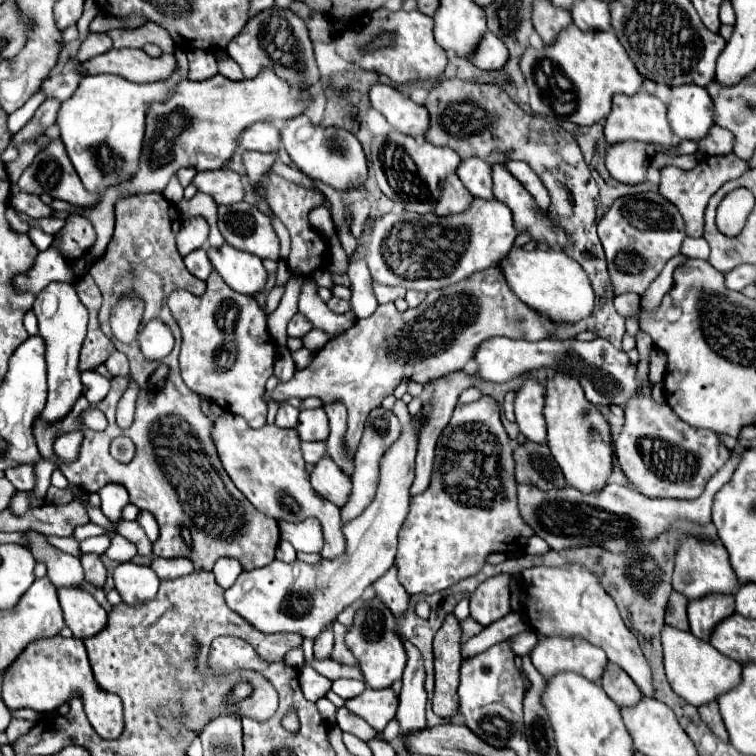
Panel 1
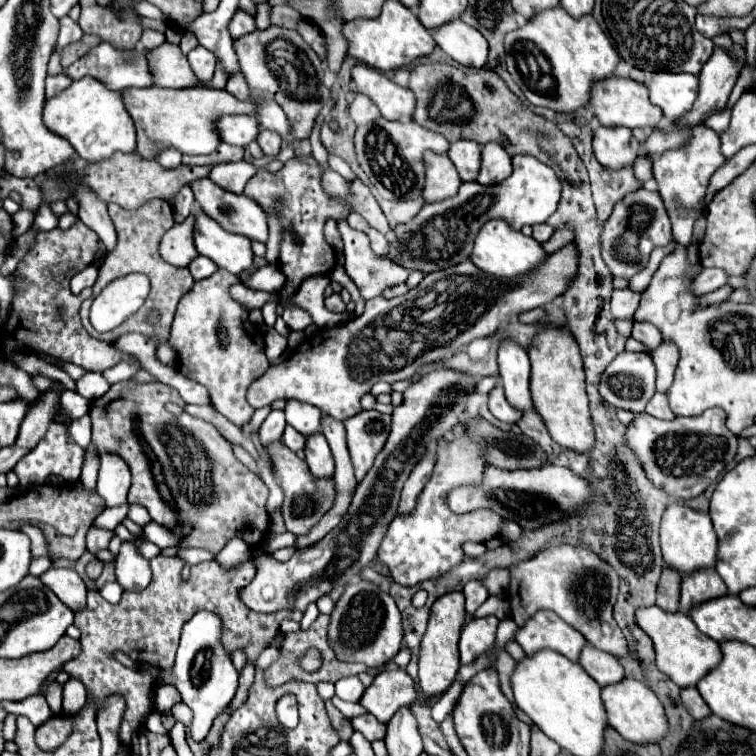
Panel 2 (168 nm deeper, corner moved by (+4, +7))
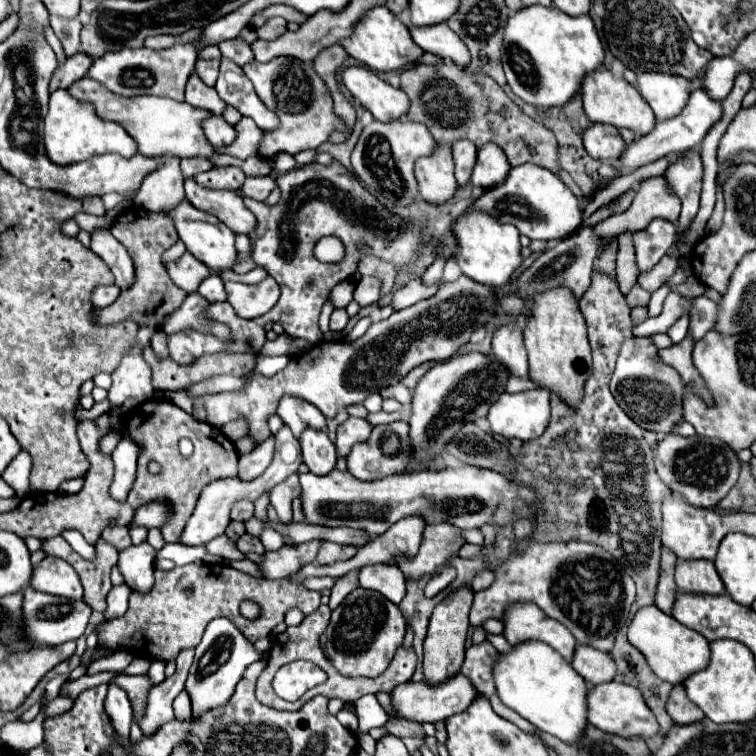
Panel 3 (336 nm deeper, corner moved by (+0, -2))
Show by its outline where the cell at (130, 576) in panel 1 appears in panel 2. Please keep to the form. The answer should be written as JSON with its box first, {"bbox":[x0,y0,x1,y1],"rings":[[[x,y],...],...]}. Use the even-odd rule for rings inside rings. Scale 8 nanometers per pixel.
{"bbox":[115,542,151,590],"rings":[[[123,542],[115,558],[115,576],[123,590],[143,590],[151,582],[149,560],[137,554],[131,542]]]}

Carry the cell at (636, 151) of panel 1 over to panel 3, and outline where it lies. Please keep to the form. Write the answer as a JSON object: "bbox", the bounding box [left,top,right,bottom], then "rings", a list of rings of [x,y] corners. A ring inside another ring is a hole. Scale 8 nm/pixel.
{"bbox":[583,123,625,163],"rings":[[[591,123],[583,131],[583,147],[593,159],[603,159],[605,163],[615,163],[623,153],[625,141],[613,125]]]}

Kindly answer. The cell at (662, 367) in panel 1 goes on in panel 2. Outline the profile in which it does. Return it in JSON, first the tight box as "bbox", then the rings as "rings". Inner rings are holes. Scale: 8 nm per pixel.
{"bbox":[631,322,663,352],"rings":[[[635,322],[631,336],[633,336],[635,340],[643,342],[643,344],[649,348],[649,352],[655,352],[655,348],[663,342],[661,332],[659,332],[653,324],[649,324],[649,322]]]}

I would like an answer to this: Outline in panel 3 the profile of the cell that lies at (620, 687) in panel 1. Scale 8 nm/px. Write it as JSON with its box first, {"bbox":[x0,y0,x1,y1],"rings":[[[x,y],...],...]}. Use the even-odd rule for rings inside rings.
{"bbox":[571,645,615,685],"rings":[[[577,645],[571,665],[591,685],[607,683],[615,677],[615,661],[609,653],[599,651],[595,647]]]}

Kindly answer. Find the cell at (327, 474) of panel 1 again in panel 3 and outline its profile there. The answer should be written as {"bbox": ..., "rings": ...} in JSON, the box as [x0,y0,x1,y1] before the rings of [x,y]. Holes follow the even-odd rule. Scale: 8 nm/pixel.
{"bbox":[299,429,337,475],"rings":[[[305,429],[303,435],[299,437],[299,443],[301,443],[303,461],[311,473],[327,475],[331,469],[335,469],[337,463],[335,445],[331,443],[325,431]]]}

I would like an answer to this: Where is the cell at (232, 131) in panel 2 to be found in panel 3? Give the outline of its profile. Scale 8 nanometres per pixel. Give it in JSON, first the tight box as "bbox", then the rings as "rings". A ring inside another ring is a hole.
{"bbox":[201,115,235,149],"rings":[[[211,115],[211,117],[207,117],[201,125],[203,125],[203,131],[205,131],[207,141],[209,141],[215,149],[227,147],[227,145],[231,145],[233,139],[235,139],[235,127],[231,127],[223,117]]]}

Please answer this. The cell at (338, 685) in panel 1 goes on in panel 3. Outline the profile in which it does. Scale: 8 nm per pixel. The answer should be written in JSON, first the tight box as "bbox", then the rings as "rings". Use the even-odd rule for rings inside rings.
{"bbox":[353,695,389,733],"rings":[[[363,695],[353,703],[353,709],[359,717],[359,731],[367,733],[373,727],[383,727],[389,719],[385,709],[379,705],[375,695]]]}

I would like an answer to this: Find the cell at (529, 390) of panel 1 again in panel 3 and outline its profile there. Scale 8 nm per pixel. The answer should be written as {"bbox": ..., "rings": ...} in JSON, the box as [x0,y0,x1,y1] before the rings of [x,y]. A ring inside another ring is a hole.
{"bbox":[493,321,527,377],"rings":[[[515,321],[495,329],[493,355],[503,365],[507,365],[511,375],[527,377],[527,351],[523,345],[523,331]]]}

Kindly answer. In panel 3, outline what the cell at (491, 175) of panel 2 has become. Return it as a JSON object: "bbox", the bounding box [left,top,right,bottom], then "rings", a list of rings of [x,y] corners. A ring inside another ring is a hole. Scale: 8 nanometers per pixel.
{"bbox":[471,143,511,189],"rings":[[[485,143],[483,147],[477,149],[477,163],[475,163],[471,181],[477,187],[491,189],[491,187],[503,183],[509,169],[511,167],[507,163],[507,157],[503,155],[503,149],[495,143]]]}

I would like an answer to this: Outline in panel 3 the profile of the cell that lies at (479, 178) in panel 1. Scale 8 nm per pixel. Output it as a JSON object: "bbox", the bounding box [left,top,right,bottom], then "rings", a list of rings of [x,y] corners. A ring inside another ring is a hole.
{"bbox":[451,139,477,185],"rings":[[[457,139],[451,147],[453,147],[453,161],[455,161],[455,179],[459,185],[465,185],[471,179],[477,147],[467,139]]]}

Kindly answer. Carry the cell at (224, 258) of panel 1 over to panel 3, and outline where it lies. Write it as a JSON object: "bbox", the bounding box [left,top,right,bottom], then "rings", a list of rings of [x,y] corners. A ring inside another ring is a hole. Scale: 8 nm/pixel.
{"bbox":[165,199,237,271],"rings":[[[183,199],[179,205],[175,205],[171,211],[165,211],[175,229],[177,229],[177,235],[179,239],[185,243],[187,251],[197,257],[201,263],[205,263],[207,267],[215,269],[215,271],[221,271],[221,269],[231,269],[233,263],[235,263],[235,257],[237,257],[237,251],[235,251],[235,233],[229,231],[229,227],[225,223],[221,223],[215,215],[211,213],[203,213],[199,209],[195,209],[187,199]]]}

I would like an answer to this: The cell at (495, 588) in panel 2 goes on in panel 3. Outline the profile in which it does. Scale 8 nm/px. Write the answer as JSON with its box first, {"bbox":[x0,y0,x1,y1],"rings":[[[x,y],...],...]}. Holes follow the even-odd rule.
{"bbox":[471,571,495,591],"rings":[[[481,571],[481,573],[477,573],[477,575],[473,577],[471,587],[473,587],[473,591],[481,591],[483,587],[489,587],[489,585],[493,583],[493,579],[495,579],[493,571]]]}

